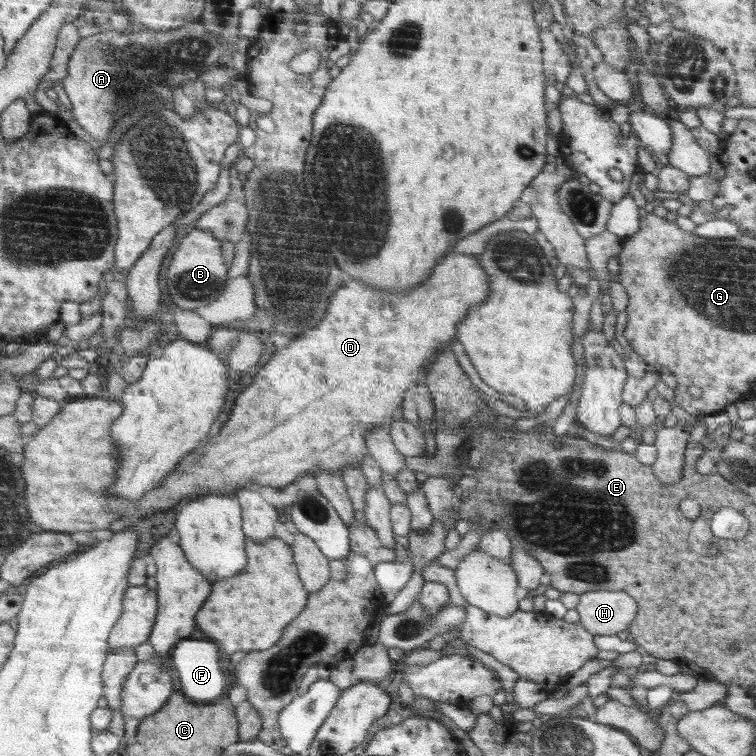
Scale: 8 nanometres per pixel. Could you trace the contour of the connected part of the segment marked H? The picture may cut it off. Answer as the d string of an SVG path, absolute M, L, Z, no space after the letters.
M624 591L585 592L579 595L575 609L579 623L594 638L627 630L639 614L636 601Z

